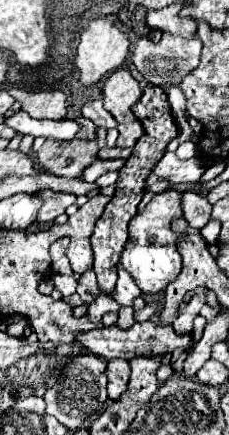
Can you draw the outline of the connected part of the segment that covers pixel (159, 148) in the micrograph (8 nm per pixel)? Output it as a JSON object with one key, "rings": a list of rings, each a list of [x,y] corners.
{"rings":[[[149,85],[143,91],[141,99],[133,105],[133,113],[143,121],[145,135],[135,143],[131,157],[121,167],[119,179],[115,183],[115,195],[107,203],[105,211],[99,217],[99,221],[95,223],[95,229],[93,229],[93,235],[91,235],[91,245],[93,245],[93,255],[95,255],[93,271],[97,275],[97,283],[99,283],[101,291],[109,297],[113,297],[113,287],[117,283],[117,263],[121,259],[121,251],[125,249],[125,243],[127,243],[127,237],[129,237],[127,235],[127,225],[135,217],[137,205],[141,203],[141,199],[145,195],[145,181],[153,173],[153,169],[161,161],[161,157],[167,153],[167,145],[179,135],[177,123],[173,121],[173,115],[171,115],[171,107],[167,103],[167,95],[163,93],[161,87]]]}

